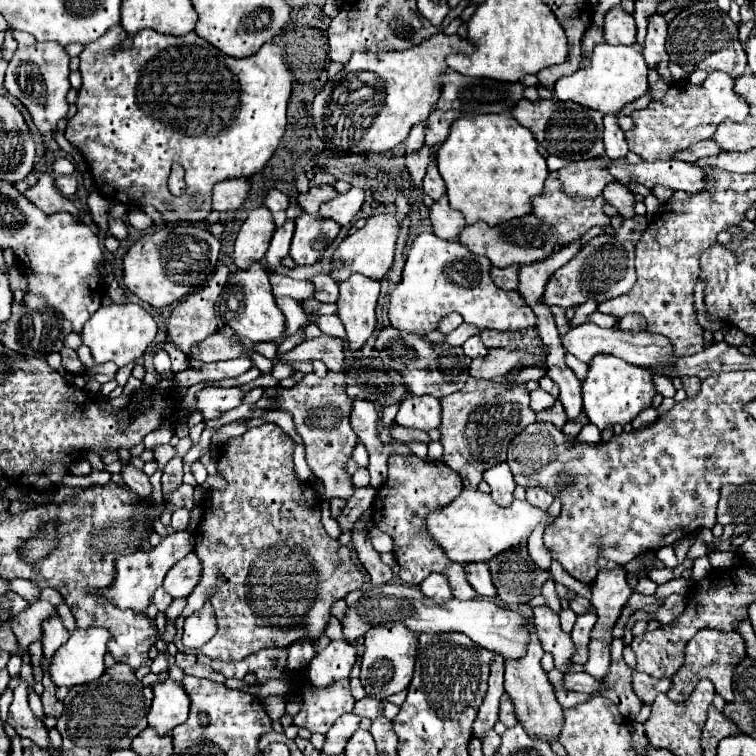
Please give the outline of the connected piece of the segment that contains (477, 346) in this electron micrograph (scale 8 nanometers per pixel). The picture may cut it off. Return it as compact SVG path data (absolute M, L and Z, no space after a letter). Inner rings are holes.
M480 336L468 338L468 340L462 344L462 350L464 350L464 354L470 356L470 358L484 358L484 356L488 354L488 348L482 344Z

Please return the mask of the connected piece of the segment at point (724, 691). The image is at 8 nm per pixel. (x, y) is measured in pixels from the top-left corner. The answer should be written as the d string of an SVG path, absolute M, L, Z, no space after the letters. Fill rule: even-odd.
M720 630L696 632L694 638L688 640L688 644L684 648L684 664L672 676L672 688L668 692L668 698L674 702L684 702L700 678L710 678L716 686L716 692L722 694L722 698L726 702L732 700L732 674L734 674L736 664L744 656L746 656L746 642L736 630L732 630L732 632L720 632Z

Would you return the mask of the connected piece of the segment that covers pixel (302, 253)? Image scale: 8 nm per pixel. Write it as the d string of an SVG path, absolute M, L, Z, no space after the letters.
M302 212L296 218L296 230L290 248L292 260L300 266L316 264L322 258L322 252L338 236L338 232L340 224L336 224L334 220L324 220L320 216Z

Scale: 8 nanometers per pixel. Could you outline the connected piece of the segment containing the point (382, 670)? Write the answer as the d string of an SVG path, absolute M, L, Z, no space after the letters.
M386 622L382 626L374 626L364 636L364 656L362 656L362 672L360 682L368 696L386 700L388 696L402 692L410 686L414 674L414 662L418 652L418 634L406 628L402 622Z

